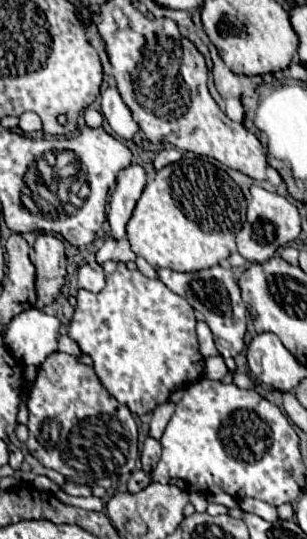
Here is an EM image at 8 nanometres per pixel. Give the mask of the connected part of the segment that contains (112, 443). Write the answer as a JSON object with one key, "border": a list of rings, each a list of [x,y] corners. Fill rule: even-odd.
{"border":[[[51,353],[39,367],[37,379],[29,393],[29,439],[25,443],[27,451],[47,469],[53,469],[77,483],[91,483],[103,477],[123,479],[135,471],[137,463],[137,423],[131,411],[125,405],[119,405],[115,397],[111,397],[101,385],[97,385],[97,377],[91,367],[81,365],[77,357],[67,353]]]}

